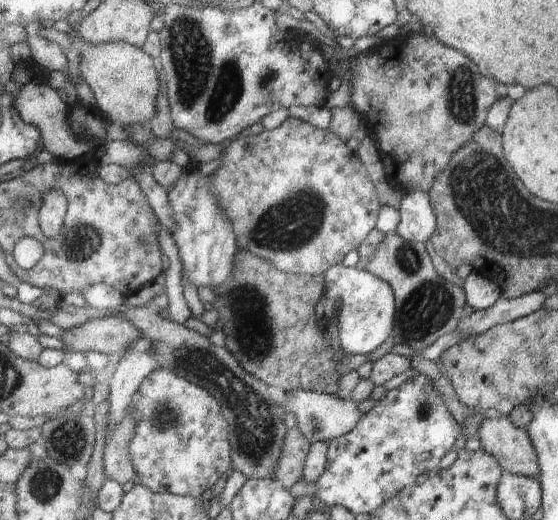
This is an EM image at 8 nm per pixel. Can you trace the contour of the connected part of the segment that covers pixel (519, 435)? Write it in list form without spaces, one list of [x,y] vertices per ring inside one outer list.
[[[489,413],[483,419],[476,437],[502,471],[538,480],[539,465],[526,430],[514,426],[509,416]]]

